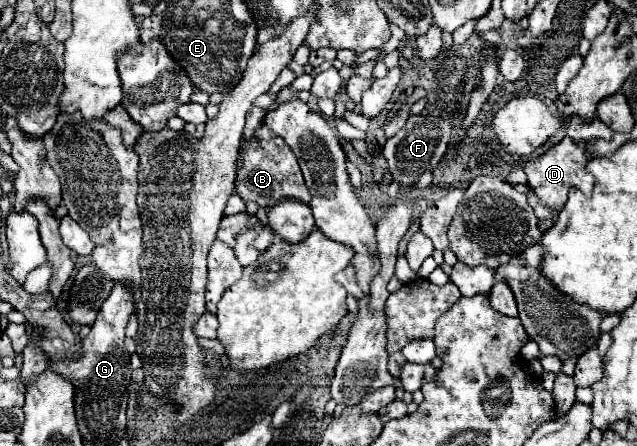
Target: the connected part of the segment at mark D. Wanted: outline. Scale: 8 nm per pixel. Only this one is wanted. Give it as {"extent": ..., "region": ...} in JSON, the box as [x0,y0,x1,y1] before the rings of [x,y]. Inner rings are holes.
{"extent":[524,137,594,211],"region":[[[564,137],[562,143],[552,147],[548,153],[544,153],[540,159],[524,163],[524,173],[528,177],[528,187],[538,195],[540,203],[546,205],[552,211],[560,211],[568,199],[568,191],[578,187],[586,197],[592,193],[594,177],[586,171],[586,163],[590,161],[588,155],[588,141],[576,141],[570,137]]]}

